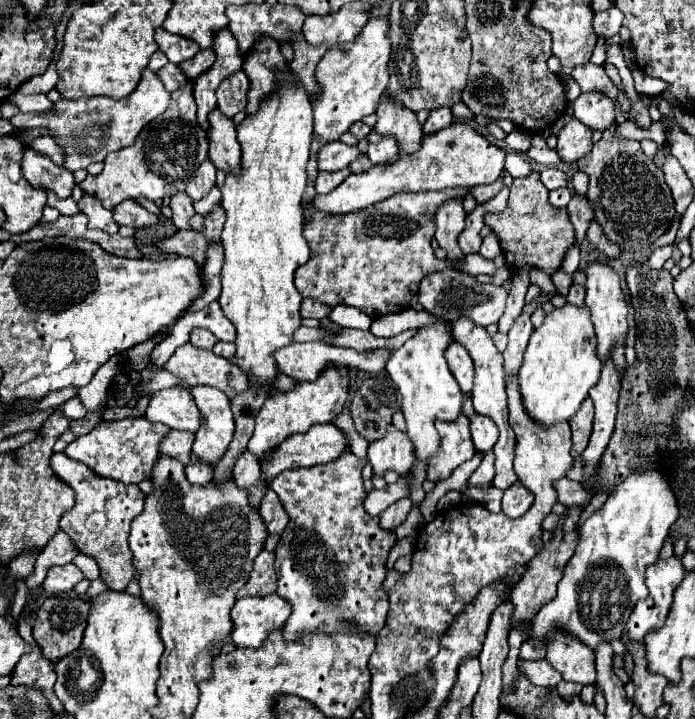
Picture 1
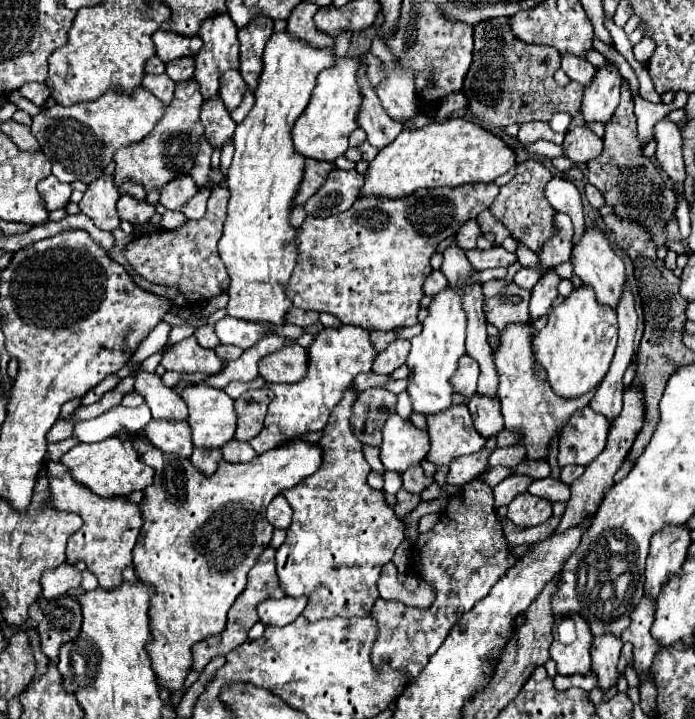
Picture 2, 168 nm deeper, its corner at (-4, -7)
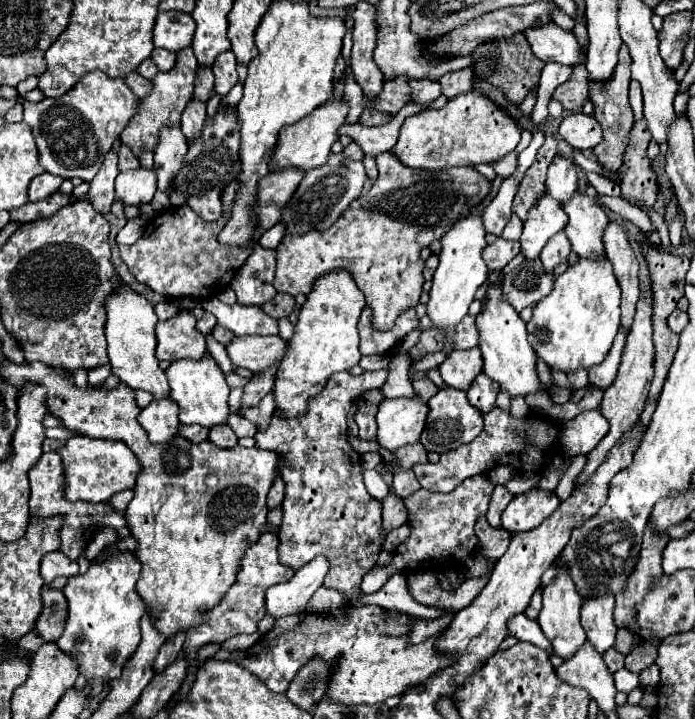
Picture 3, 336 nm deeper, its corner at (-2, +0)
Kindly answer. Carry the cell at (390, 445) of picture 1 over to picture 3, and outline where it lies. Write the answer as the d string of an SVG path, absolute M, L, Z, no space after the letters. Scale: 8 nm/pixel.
M419 396L413 398L383 398L377 410L377 442L387 450L397 450L419 440L429 406Z

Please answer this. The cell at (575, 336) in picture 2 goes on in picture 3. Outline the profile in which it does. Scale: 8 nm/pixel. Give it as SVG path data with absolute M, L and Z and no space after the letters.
M599 256L595 260L579 258L573 266L569 266L555 280L551 294L533 306L533 316L527 322L529 344L551 368L557 368L561 372L569 372L569 370L577 370L577 368L591 368L595 364L601 364L619 330L619 320L621 320L619 318L621 316L619 300L621 300L621 288L617 284L611 260L607 256Z

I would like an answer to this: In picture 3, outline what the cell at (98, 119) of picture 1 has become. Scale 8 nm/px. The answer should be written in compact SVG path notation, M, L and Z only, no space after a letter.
M93 70L85 74L65 96L61 98L45 98L41 102L23 102L23 122L31 128L37 150L39 150L39 160L41 166L55 176L61 178L73 178L79 176L81 180L93 180L93 176L99 172L101 162L105 154L111 150L115 138L119 138L121 130L129 122L133 114L137 114L139 108L139 98L133 96L133 92L127 88L123 78L109 78L101 70Z

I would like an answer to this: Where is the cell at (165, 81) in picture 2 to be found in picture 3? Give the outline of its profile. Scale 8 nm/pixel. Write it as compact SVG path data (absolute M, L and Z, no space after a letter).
M129 72L123 80L125 80L125 84L131 88L131 92L133 92L137 98L149 94L149 84L151 84L151 80L145 80L145 78L139 76L137 72Z

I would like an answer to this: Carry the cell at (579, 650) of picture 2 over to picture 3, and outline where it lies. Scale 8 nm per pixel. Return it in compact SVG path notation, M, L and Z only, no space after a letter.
M555 558L553 564L557 566L557 576L553 578L553 582L549 582L543 588L543 608L539 612L539 626L543 630L543 634L547 636L547 640L553 646L553 652L557 656L561 656L563 660L567 660L569 656L573 656L573 652L577 652L577 646L581 646L587 638L585 638L585 630L581 628L581 620L579 620L579 610L581 610L581 602L583 598L579 596L579 592L575 590L575 584L569 576L567 566Z

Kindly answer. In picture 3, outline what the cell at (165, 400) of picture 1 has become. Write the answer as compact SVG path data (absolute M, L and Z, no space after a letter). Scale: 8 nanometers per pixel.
M117 274L117 280L121 282L111 296L107 296L105 310L107 310L107 322L105 322L105 336L107 336L107 352L109 352L109 362L111 362L111 372L125 382L133 390L147 390L157 398L169 396L169 386L167 386L167 376L159 368L159 360L155 356L155 324L157 316L153 306L147 302L145 296L133 292Z

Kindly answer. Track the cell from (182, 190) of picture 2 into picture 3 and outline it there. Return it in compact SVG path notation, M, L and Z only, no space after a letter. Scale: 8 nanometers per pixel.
M165 124L159 134L159 142L155 146L155 172L157 172L157 188L161 192L169 192L169 180L173 180L173 172L181 168L181 162L187 152L187 140L181 132L181 126Z

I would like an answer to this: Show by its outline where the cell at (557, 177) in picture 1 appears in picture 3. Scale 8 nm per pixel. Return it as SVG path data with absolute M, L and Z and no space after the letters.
M555 156L547 172L547 190L555 200L567 200L577 190L577 166L571 158Z

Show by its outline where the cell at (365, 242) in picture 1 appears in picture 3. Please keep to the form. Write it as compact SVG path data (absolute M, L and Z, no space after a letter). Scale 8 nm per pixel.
M389 150L377 156L377 168L379 168L379 178L375 180L373 188L369 194L353 200L349 208L341 214L341 220L333 224L333 228L327 228L325 232L307 232L305 236L285 236L281 244L277 246L277 272L275 272L275 290L277 292L287 292L291 296L297 296L299 292L309 294L313 290L313 282L331 270L343 268L349 270L359 286L359 290L365 294L367 304L371 306L371 324L375 330L389 330L395 324L395 318L407 308L407 306L417 306L419 296L423 292L423 260L419 258L421 248L429 246L433 240L441 238L449 226L453 226L449 218L449 208L457 202L461 206L465 204L465 198L461 196L461 184L467 180L483 180L485 190L483 194L489 192L491 184L487 178L483 178L477 170L473 168L447 168L447 172L441 172L437 176L431 176L425 170L413 170L407 168L397 160L397 156Z

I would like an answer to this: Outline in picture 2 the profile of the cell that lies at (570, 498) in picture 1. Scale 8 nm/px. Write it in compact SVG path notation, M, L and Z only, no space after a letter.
M545 477L545 479L535 479L531 485L529 485L529 493L531 495L537 495L537 497L543 497L551 503L555 501L561 501L561 503L567 503L571 499L571 489L569 485L565 485L563 481L559 479L553 479L553 477Z

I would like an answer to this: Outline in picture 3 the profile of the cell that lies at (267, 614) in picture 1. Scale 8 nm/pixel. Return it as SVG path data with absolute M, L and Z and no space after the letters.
M317 556L309 564L299 568L291 580L269 588L267 614L281 618L305 612L305 606L313 596L313 592L323 586L327 570L329 570L329 560L325 556Z

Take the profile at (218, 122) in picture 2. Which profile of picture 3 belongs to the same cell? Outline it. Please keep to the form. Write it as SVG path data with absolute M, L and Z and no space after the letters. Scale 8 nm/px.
M199 66L197 68L197 78L195 78L193 98L207 102L211 92L213 92L213 72L211 72L209 66Z

